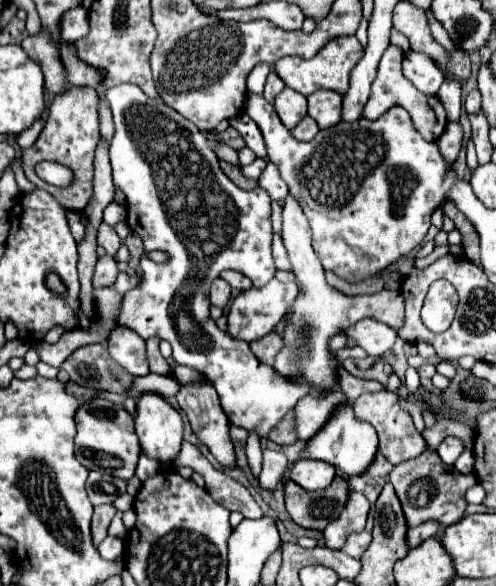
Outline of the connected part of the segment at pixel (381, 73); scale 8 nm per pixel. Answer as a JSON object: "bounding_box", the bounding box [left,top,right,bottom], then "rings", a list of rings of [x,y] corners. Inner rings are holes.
{"bounding_box":[364,45,446,141],"rings":[[[394,45],[384,51],[384,57],[378,65],[378,75],[372,83],[372,93],[370,93],[370,99],[364,107],[364,117],[366,119],[378,119],[380,115],[384,115],[390,107],[398,105],[398,107],[404,107],[408,113],[410,113],[410,119],[412,119],[412,125],[414,129],[424,135],[426,141],[436,141],[440,137],[440,133],[446,129],[446,113],[444,113],[444,107],[442,103],[436,99],[436,95],[424,95],[420,93],[404,75],[402,75],[402,62],[404,59],[403,51]]]}

